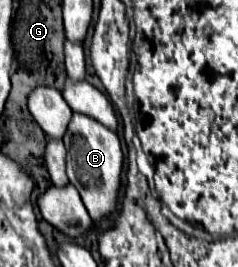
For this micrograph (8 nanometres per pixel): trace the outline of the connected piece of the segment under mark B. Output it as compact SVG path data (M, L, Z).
M72 113L72 121L68 123L68 129L64 133L64 147L66 147L68 179L78 189L90 217L98 221L100 217L112 215L118 207L120 173L124 161L118 135L88 115Z

